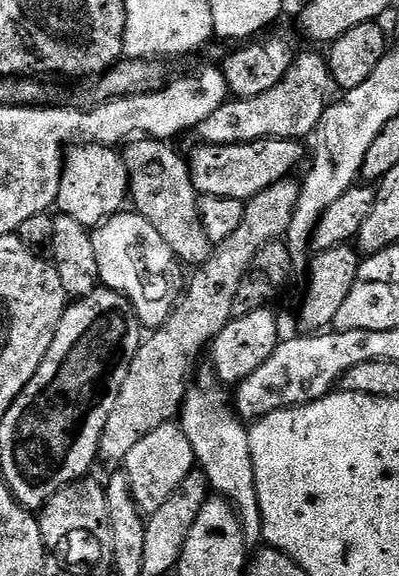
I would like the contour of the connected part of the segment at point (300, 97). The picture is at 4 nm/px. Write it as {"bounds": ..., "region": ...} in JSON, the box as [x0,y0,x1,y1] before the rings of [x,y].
{"bounds":[197,53,332,145],"region":[[[302,53],[296,56],[295,62],[285,71],[285,79],[265,91],[265,95],[257,95],[253,99],[229,99],[205,123],[201,123],[197,130],[198,140],[205,145],[244,145],[250,141],[293,141],[296,139],[310,138],[315,132],[321,115],[327,110],[329,98],[327,98],[327,85],[332,84],[331,73],[327,70],[327,61],[324,56],[318,57],[315,53]]]}

